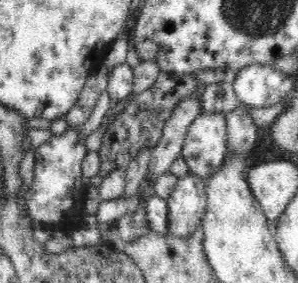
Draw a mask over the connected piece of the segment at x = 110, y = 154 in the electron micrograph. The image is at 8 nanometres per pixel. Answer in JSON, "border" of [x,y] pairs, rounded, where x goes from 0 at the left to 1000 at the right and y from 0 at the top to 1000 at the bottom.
{"border":[[[537,251],[527,286],[493,322],[466,339],[443,343],[423,360],[423,375],[406,385],[389,424],[362,449],[346,473],[346,505],[332,523],[339,587],[332,629],[359,622],[376,601],[419,597],[433,572],[460,551],[466,530],[480,523],[520,523],[540,495],[540,477],[560,424],[574,424],[574,403],[587,396],[587,375],[607,360],[621,339],[654,332],[664,346],[681,343],[688,325],[688,290],[661,286],[644,265],[587,269],[564,265],[554,251]]]}

